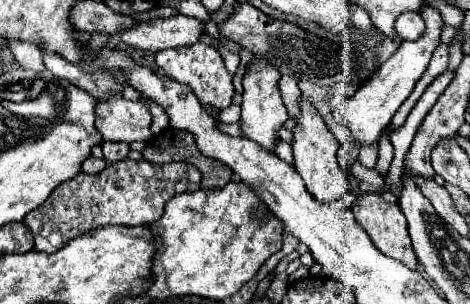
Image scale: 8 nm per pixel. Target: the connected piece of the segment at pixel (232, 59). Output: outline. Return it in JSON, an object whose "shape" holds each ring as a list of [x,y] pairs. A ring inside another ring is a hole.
{"shape":[[[222,46],[218,47],[218,51],[224,60],[227,70],[232,75],[235,75],[240,63],[239,55],[229,51],[227,48]]]}

